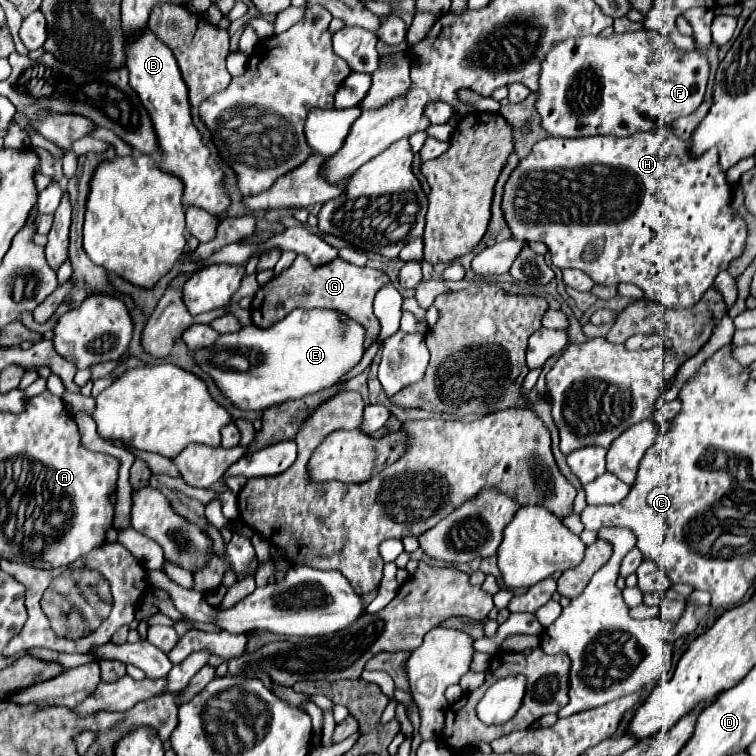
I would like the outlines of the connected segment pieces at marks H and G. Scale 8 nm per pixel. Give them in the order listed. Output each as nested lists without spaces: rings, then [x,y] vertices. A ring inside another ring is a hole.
[[[672,127],[636,133],[630,137],[614,137],[614,135],[600,135],[600,137],[582,137],[582,139],[560,139],[560,137],[546,137],[544,141],[538,141],[530,155],[520,161],[520,165],[512,171],[508,183],[504,185],[504,217],[512,231],[514,239],[520,241],[542,241],[546,243],[552,263],[560,269],[572,267],[586,271],[594,283],[600,285],[618,285],[618,283],[634,283],[644,291],[644,297],[650,301],[656,301],[668,309],[688,309],[694,303],[700,301],[704,291],[714,283],[716,275],[728,267],[732,259],[736,259],[746,243],[746,223],[732,211],[730,207],[730,185],[726,181],[724,171],[718,165],[716,151],[706,151],[700,157],[692,157],[688,153],[688,141],[678,139],[672,133]]]
[[[298,255],[290,269],[272,277],[264,287],[258,289],[252,303],[252,321],[256,327],[272,327],[284,319],[292,309],[304,307],[324,307],[324,309],[342,309],[348,317],[362,323],[370,335],[368,345],[380,333],[380,323],[372,313],[372,301],[376,291],[388,281],[382,271],[370,267],[356,267],[344,259],[334,259],[332,263],[314,267],[306,255]]]

